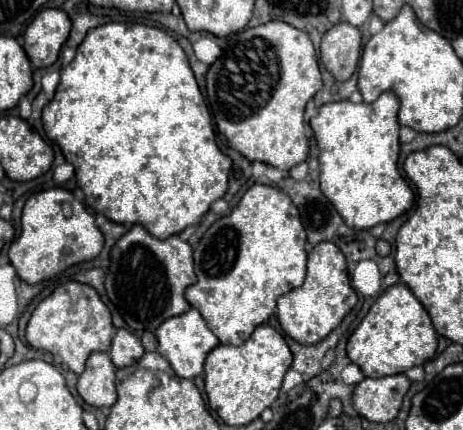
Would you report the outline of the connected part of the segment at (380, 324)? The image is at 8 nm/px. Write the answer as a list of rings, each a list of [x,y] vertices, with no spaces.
[[[405,284],[387,288],[371,306],[359,328],[347,342],[347,356],[357,364],[367,378],[383,378],[403,374],[413,366],[423,366],[437,352],[437,332],[423,304],[411,294]]]

